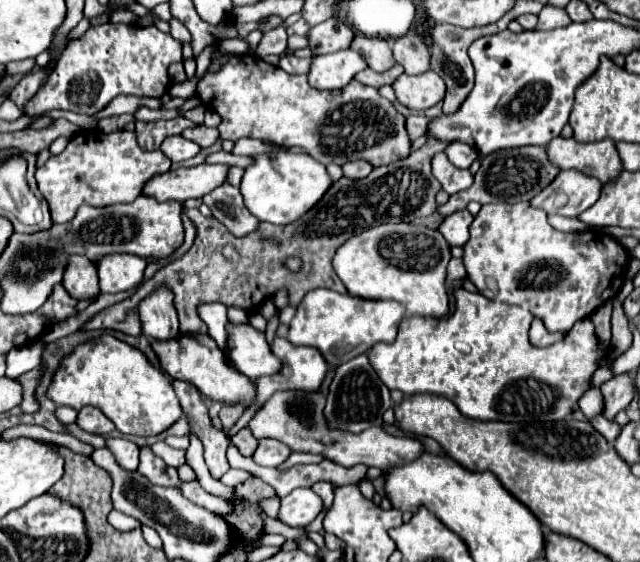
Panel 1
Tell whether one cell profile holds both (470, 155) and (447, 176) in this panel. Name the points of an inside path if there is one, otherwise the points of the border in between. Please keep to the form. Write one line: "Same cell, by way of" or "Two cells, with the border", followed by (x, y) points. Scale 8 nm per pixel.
Two cells, with the border (443, 153), (448, 157), (448, 160), (454, 166), (457, 166), (458, 168), (468, 169)

